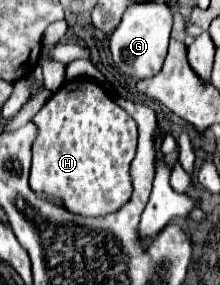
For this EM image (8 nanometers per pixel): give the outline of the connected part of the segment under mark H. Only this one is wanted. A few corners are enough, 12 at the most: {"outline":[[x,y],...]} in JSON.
{"outline":[[98,83],[32,117],[30,187],[84,217],[130,199],[138,125]]}

